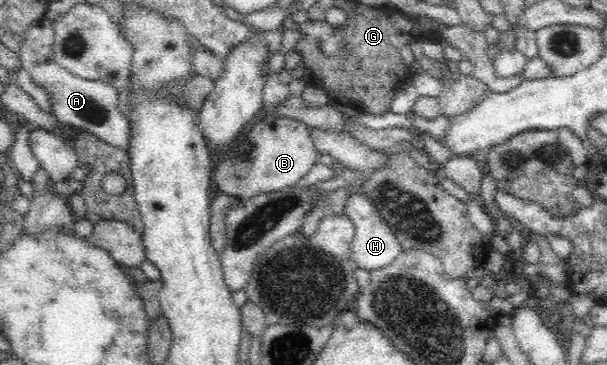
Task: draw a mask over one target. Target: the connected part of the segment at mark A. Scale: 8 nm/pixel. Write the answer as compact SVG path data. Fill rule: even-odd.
M43 18L40 23L33 25L28 30L26 39L17 54L20 57L23 76L32 76L33 80L43 86L50 94L54 120L78 126L99 138L103 144L119 148L129 154L129 150L131 150L131 127L130 122L117 110L117 89L101 82L79 78L61 68L52 59L54 41L52 23L48 18Z

